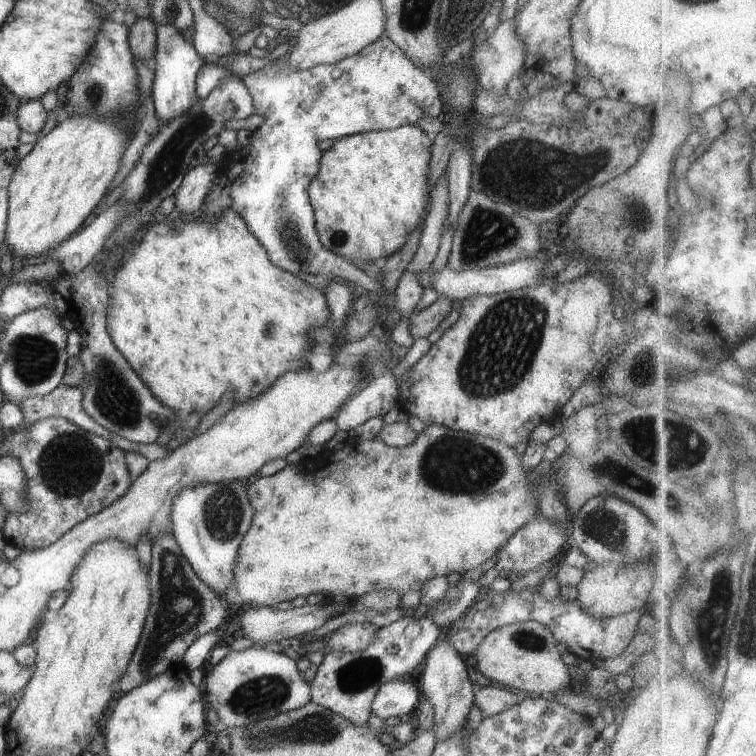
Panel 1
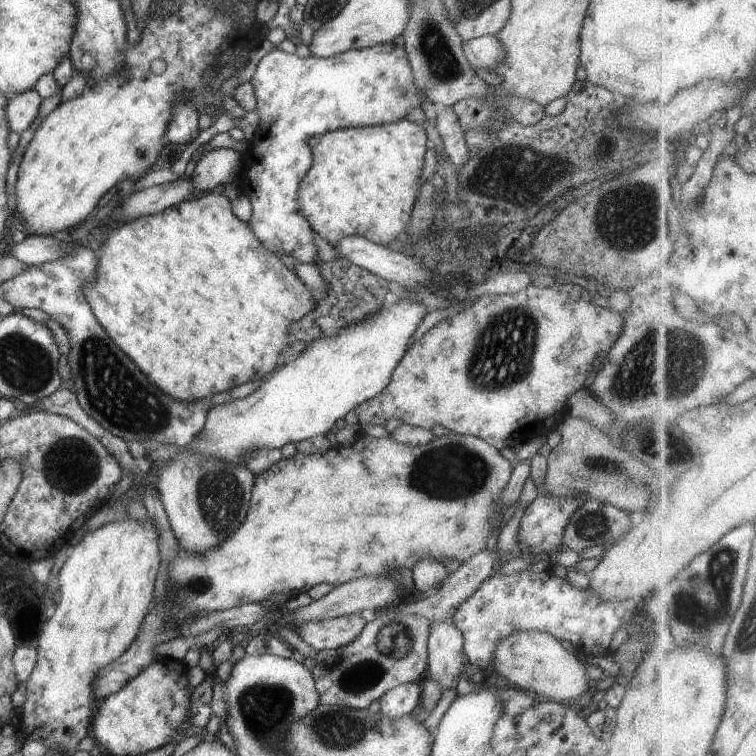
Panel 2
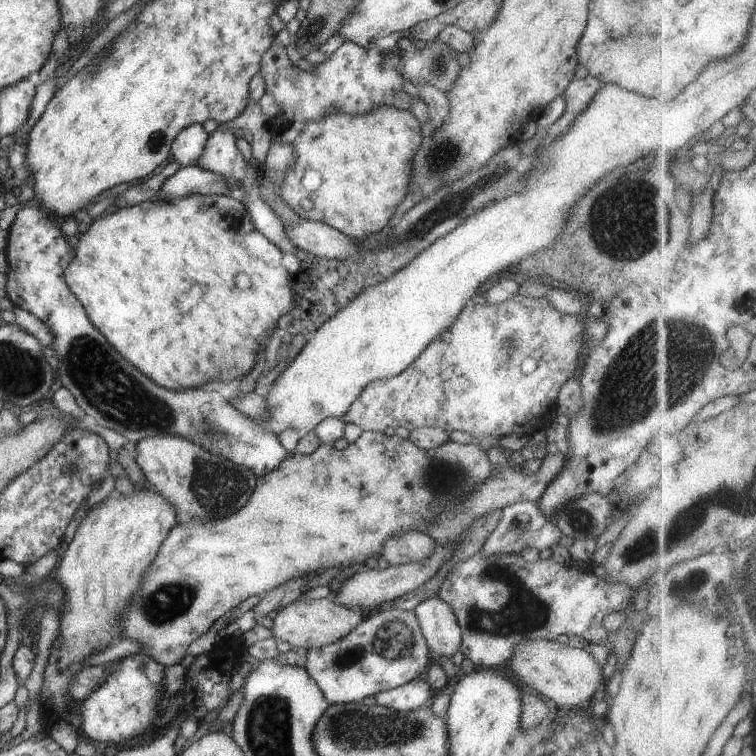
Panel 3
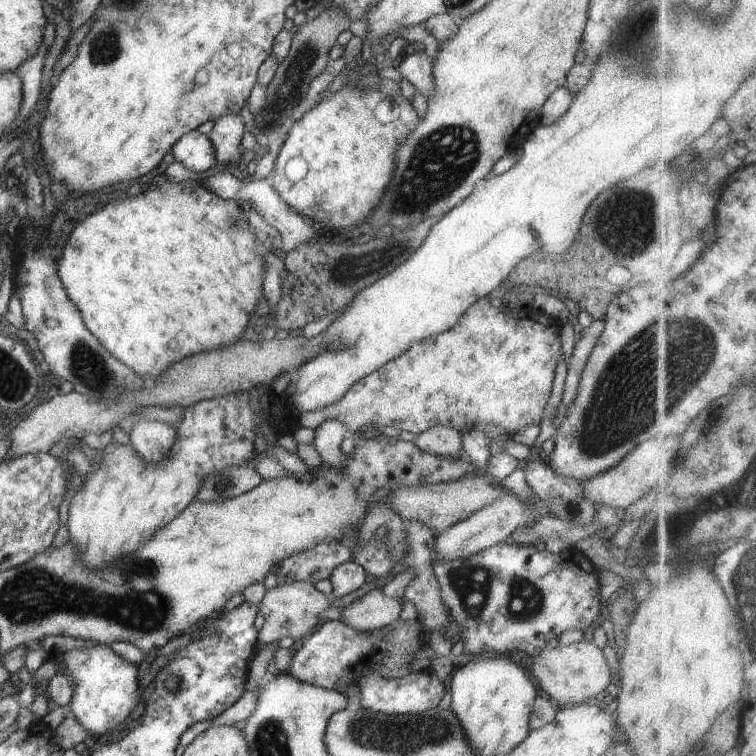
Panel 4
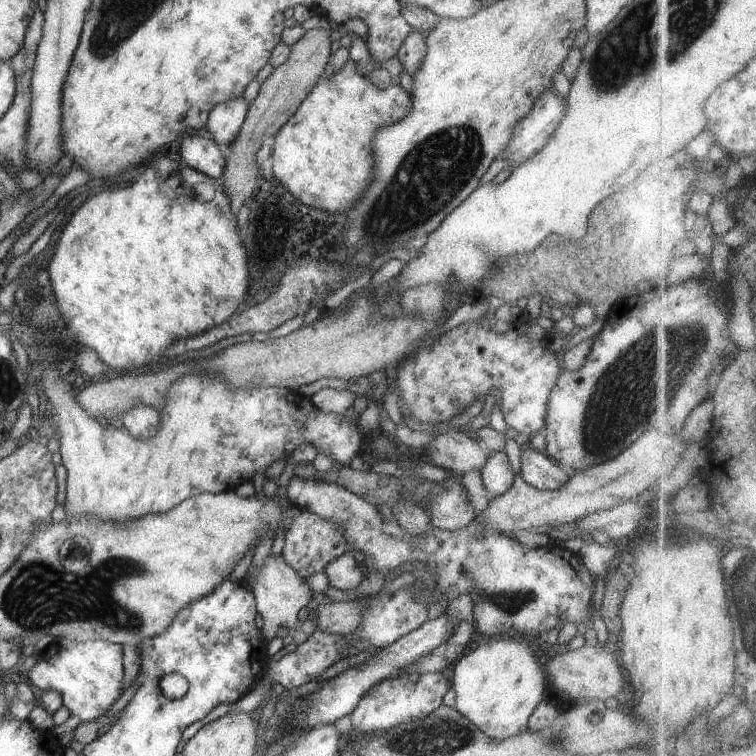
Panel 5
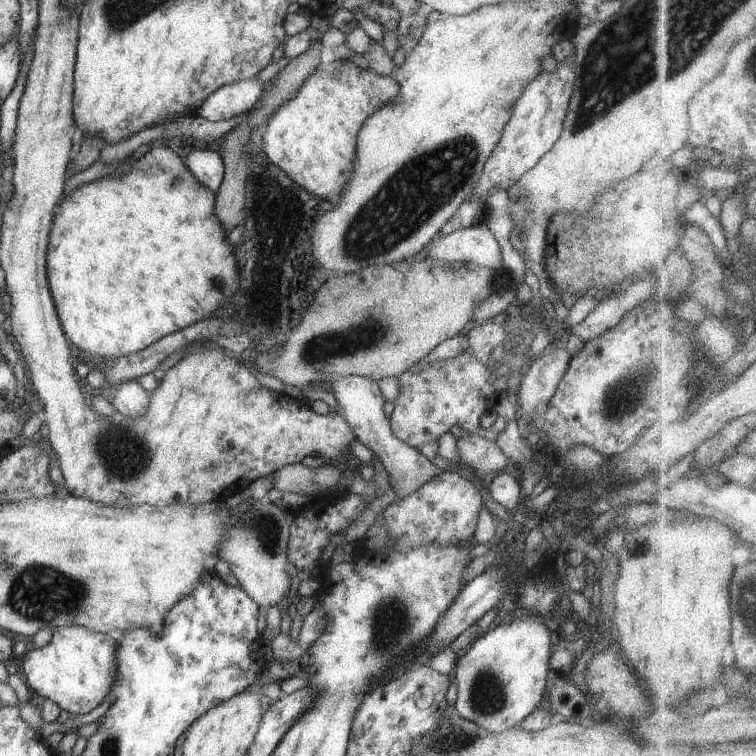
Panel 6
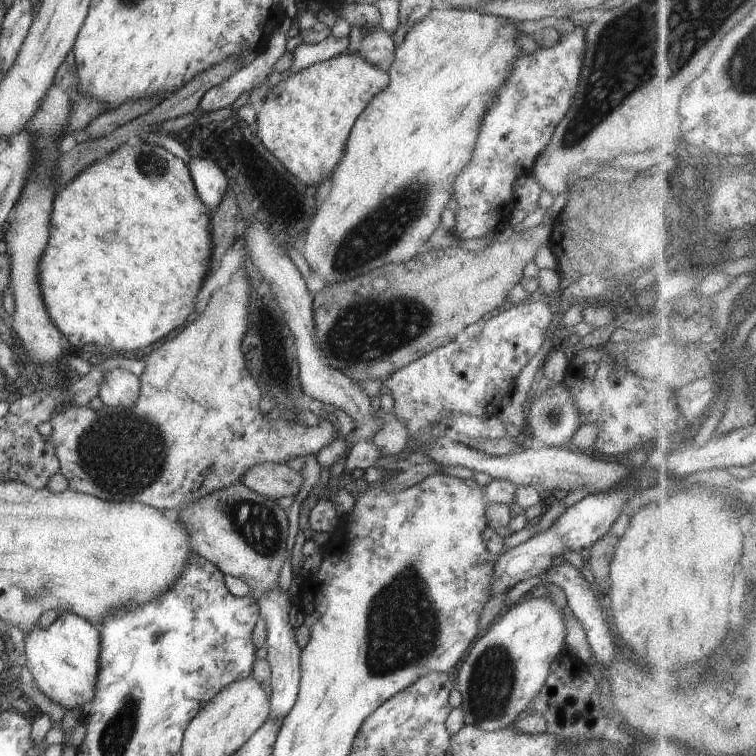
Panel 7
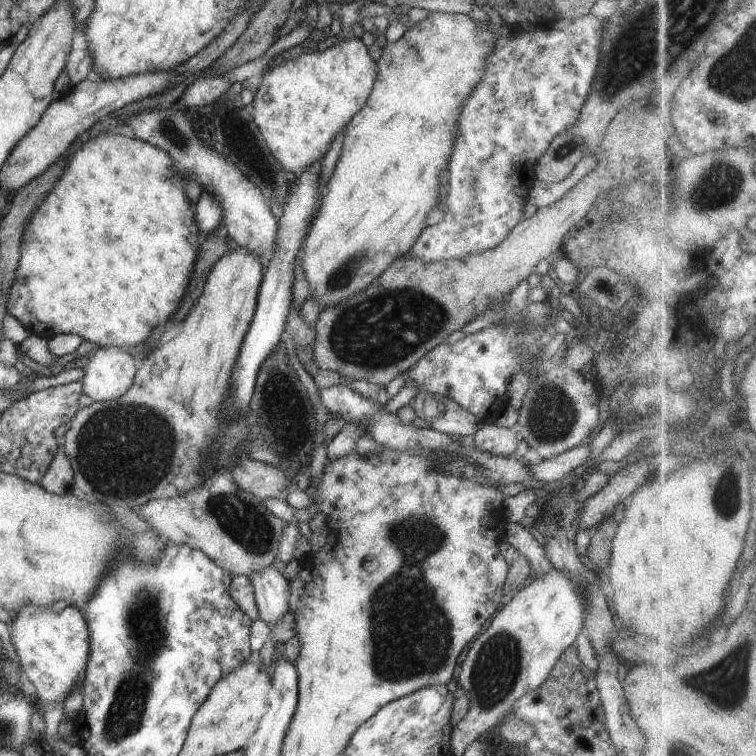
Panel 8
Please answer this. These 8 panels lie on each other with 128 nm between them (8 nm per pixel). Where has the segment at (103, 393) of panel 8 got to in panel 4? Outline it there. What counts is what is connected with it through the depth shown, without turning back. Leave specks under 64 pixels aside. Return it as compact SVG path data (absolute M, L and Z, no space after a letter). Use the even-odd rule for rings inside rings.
M136 419L128 432L132 449L147 463L160 461L175 442L175 428L155 419Z

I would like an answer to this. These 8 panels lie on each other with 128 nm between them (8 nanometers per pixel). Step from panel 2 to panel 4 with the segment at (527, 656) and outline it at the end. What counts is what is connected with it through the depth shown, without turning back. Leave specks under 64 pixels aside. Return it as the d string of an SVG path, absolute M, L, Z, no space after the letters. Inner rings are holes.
M584 640L569 646L547 646L540 655L534 657L529 674L536 678L536 684L550 696L550 699L562 708L594 701L601 692L614 691L612 672L603 650Z

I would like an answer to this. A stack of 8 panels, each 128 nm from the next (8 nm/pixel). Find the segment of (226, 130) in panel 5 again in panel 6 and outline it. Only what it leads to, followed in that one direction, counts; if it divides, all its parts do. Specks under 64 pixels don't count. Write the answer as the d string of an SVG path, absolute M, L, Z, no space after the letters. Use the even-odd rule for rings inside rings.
M257 76L250 80L241 80L236 84L224 84L197 110L196 115L218 122L242 116L255 107L264 90L264 83Z

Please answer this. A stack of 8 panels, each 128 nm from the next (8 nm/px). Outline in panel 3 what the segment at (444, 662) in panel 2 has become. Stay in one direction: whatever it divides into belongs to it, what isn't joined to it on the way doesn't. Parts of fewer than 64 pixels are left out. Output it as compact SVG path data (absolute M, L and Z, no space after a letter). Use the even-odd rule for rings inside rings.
M436 594L424 597L414 610L427 648L432 655L432 662L436 662L434 657L451 658L461 646L461 629L452 608Z

